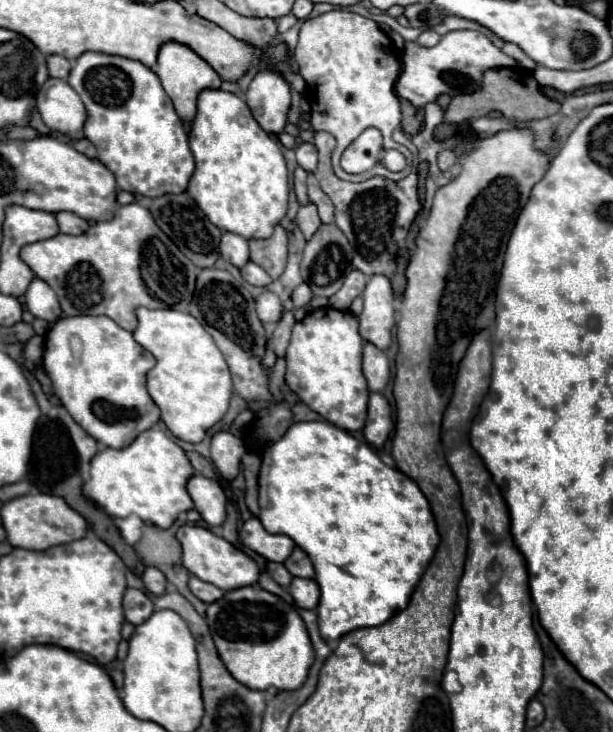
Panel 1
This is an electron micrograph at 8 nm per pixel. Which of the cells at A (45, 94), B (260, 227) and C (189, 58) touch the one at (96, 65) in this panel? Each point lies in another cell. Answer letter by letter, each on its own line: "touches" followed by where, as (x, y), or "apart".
A: touches (82, 102)
B: touches (192, 156)
C: touches (168, 96)

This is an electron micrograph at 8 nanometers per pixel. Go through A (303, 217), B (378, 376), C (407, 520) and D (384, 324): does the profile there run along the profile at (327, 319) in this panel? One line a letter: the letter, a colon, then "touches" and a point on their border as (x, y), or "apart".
A: apart
B: touches (362, 369)
C: touches (337, 426)
D: touches (358, 330)

